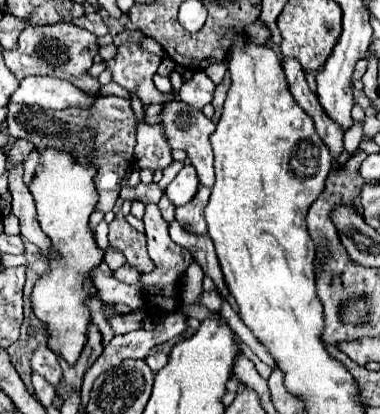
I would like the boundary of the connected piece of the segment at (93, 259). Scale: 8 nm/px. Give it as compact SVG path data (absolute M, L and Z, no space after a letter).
M41 152L41 168L37 170L29 190L35 198L41 230L51 238L53 250L61 256L61 260L51 262L51 272L37 280L31 304L37 318L47 324L49 334L53 336L53 340L49 340L49 348L61 354L69 364L75 364L91 322L89 308L85 306L89 294L83 290L83 274L87 274L103 258L103 250L95 244L93 232L87 228L89 216L97 204L93 168L81 168L81 164L73 164L69 156L61 156L61 152Z

